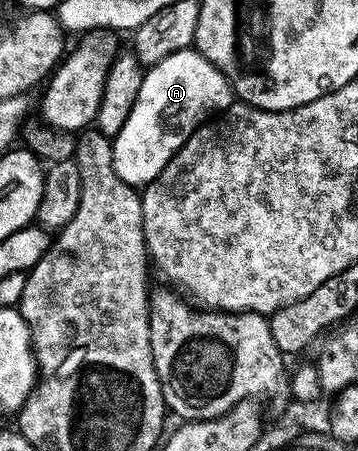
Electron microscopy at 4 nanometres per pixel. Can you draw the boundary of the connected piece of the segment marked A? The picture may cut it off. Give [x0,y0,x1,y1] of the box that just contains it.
[111,48,235,188]

